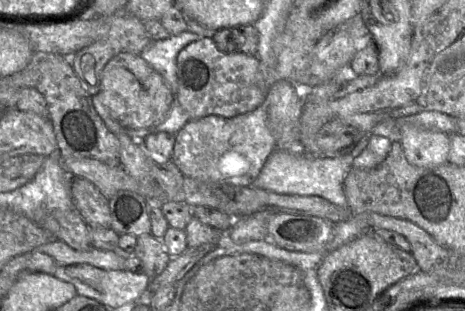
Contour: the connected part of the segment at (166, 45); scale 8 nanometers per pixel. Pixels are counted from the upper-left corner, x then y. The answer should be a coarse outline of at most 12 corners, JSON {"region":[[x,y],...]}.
{"region":[[190,31],[151,41],[140,56],[175,94],[177,56],[205,37]]}

